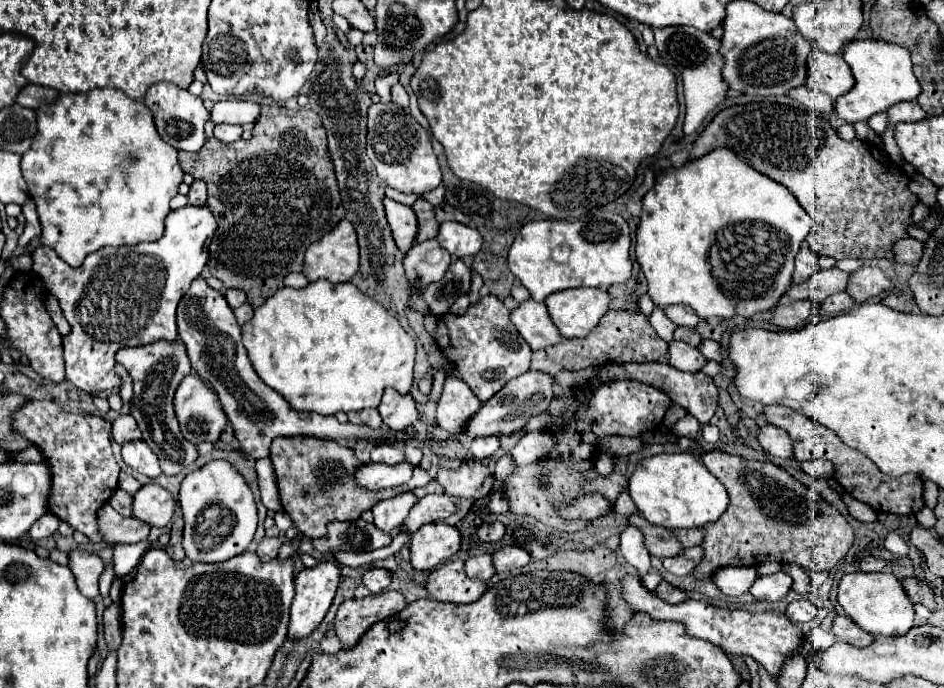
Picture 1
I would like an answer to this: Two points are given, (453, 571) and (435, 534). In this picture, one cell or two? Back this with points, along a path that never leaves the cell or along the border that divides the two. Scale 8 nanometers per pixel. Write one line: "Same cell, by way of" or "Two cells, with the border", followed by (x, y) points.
Two cells, with the border (430, 572), (433, 569), (436, 569), (439, 565), (442, 565), (443, 563), (446, 563), (448, 560), (454, 559), (455, 557)

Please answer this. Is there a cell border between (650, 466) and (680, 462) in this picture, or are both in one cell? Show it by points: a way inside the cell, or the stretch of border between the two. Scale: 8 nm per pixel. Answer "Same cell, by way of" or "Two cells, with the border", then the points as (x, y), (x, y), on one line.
Same cell, by way of (665, 470)

